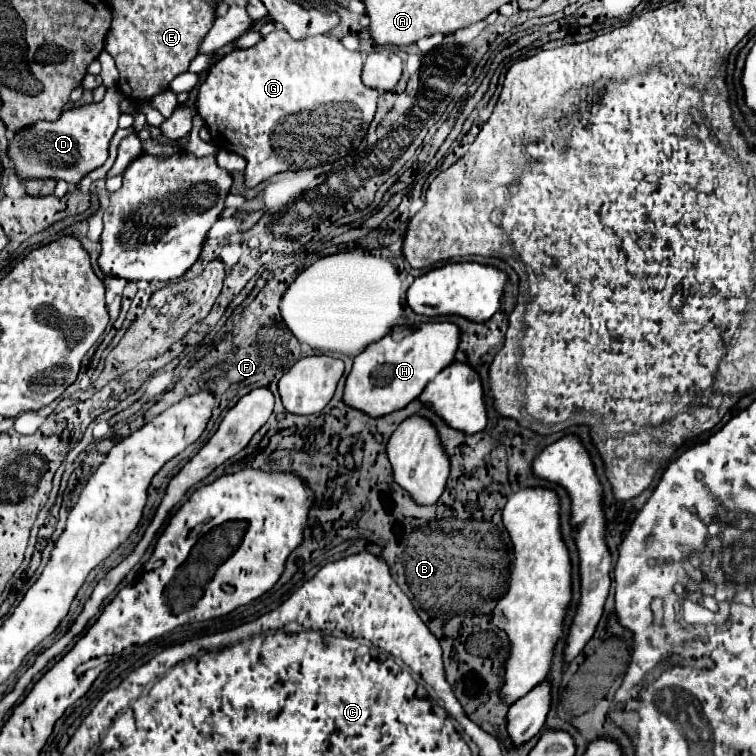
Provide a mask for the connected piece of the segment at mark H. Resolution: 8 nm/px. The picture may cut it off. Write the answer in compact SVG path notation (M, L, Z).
M447 321L421 323L409 329L399 341L395 339L395 333L397 329L359 353L353 359L353 369L345 381L343 403L371 419L395 413L417 399L425 385L453 361L459 345L459 327Z

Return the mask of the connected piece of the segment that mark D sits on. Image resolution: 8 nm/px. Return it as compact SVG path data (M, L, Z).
M109 87L101 103L91 103L65 111L59 121L43 121L27 131L13 135L9 155L13 159L13 173L23 177L53 177L63 179L69 185L77 185L87 173L99 169L109 157L109 143L117 131L117 119L121 115L119 101L125 99L117 87Z

